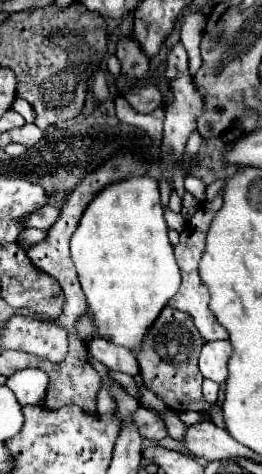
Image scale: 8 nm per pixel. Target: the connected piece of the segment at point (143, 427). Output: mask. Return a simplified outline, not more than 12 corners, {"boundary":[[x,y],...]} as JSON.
{"boundary":[[140,407],[134,423],[142,437],[160,441],[168,435],[162,417]]}

